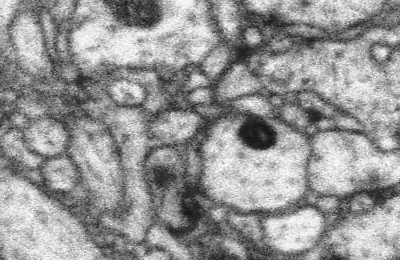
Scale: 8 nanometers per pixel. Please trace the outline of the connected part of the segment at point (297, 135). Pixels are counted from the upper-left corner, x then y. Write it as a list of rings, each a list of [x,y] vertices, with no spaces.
[[[226,108],[218,120],[206,126],[206,140],[198,144],[198,150],[202,168],[194,188],[202,188],[216,206],[228,206],[246,214],[276,214],[298,200],[312,198],[306,176],[312,152],[308,134],[294,130],[280,118],[266,118],[264,126],[264,120]]]

